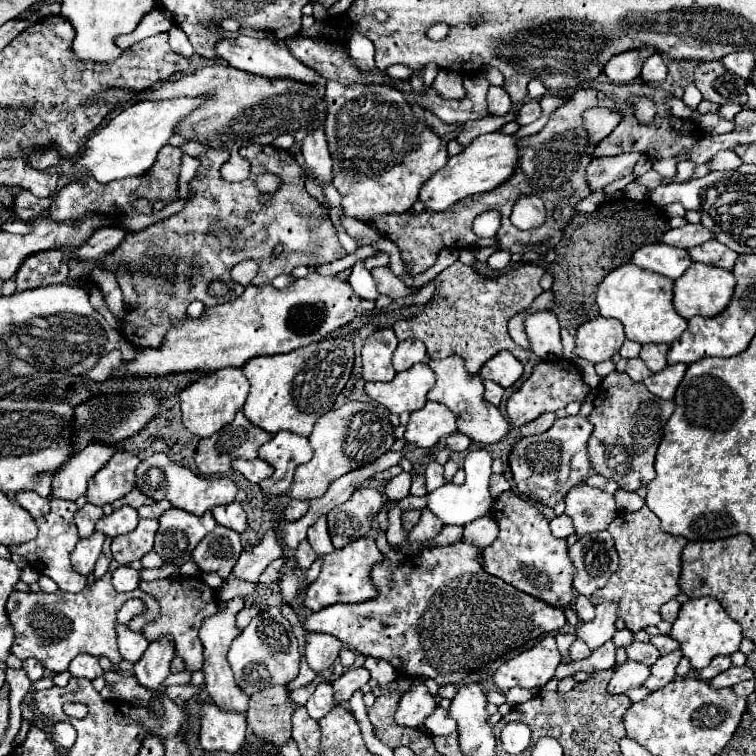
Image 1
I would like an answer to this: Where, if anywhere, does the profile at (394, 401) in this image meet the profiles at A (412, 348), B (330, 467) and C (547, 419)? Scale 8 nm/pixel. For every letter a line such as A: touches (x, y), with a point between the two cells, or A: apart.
A: touches (410, 368)
B: touches (382, 405)
C: apart

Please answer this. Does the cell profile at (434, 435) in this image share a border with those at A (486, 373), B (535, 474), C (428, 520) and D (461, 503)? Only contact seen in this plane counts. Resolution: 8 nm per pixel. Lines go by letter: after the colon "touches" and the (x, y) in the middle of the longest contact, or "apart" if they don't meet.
A: apart
B: apart
C: apart
D: apart

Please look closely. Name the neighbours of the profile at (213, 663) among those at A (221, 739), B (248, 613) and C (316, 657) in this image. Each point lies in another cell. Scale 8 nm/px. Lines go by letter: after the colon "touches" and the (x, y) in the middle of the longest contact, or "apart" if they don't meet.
A: touches (225, 710)
B: touches (236, 615)
C: apart

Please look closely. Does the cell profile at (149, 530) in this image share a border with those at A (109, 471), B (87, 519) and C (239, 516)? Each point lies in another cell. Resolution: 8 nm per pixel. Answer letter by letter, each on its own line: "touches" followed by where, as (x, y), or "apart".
A: apart
B: apart
C: apart

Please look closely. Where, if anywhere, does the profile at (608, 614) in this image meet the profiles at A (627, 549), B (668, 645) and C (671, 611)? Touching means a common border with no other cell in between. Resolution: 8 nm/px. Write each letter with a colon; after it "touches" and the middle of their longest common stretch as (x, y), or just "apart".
A: touches (611, 600)
B: apart
C: apart

